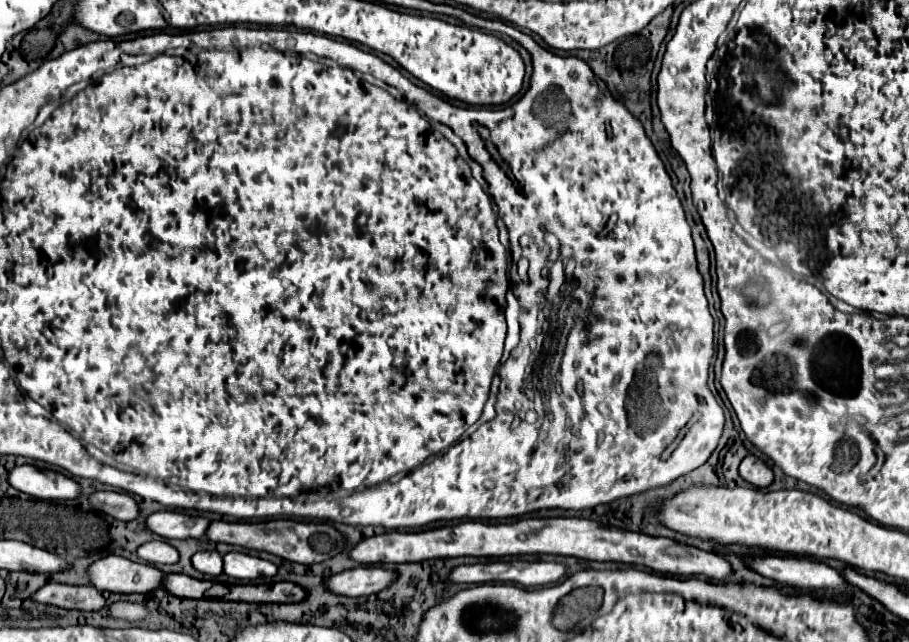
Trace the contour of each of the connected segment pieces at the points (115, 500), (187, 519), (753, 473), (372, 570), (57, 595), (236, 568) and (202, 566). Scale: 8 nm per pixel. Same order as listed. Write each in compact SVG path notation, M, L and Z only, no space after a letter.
M98 491L98 493L90 495L90 503L94 505L94 509L98 509L114 519L120 519L120 521L132 521L140 513L138 503L128 493Z
M158 511L152 513L146 523L164 539L200 539L210 525L210 519L178 511Z
M754 455L744 457L744 461L740 463L740 475L756 487L768 487L774 481L772 469Z
M356 567L332 575L328 581L328 589L336 595L362 597L386 589L390 583L394 583L394 577L398 577L396 571L388 571L382 567Z
M46 583L42 589L34 593L38 603L62 607L62 609L80 609L80 611L98 611L106 605L102 593L88 585L88 587L72 587L62 583Z
M232 551L224 555L224 573L234 579L256 579L256 577L274 577L278 573L278 567L268 559Z
M198 551L192 557L192 563L200 573L206 573L206 575L216 577L222 573L222 555L218 551Z

